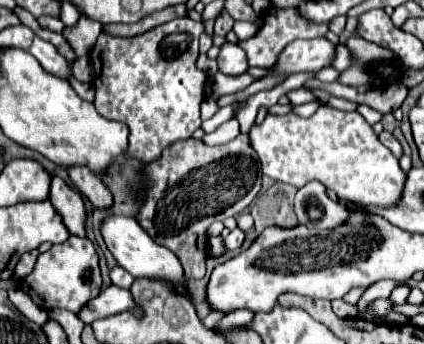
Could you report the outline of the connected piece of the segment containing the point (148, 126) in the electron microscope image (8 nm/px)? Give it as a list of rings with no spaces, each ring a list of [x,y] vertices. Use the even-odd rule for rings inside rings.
[[[178,17],[170,23],[156,27],[154,31],[136,37],[114,37],[110,33],[100,33],[96,45],[90,51],[90,63],[94,67],[94,107],[106,119],[122,121],[130,129],[128,137],[128,157],[138,161],[154,161],[160,157],[162,149],[192,137],[200,127],[200,103],[206,97],[208,75],[196,67],[198,59],[198,37],[204,31],[202,21],[192,21],[190,17]]]

